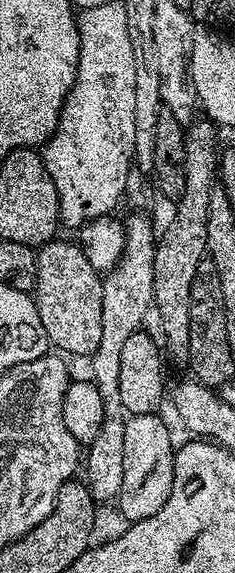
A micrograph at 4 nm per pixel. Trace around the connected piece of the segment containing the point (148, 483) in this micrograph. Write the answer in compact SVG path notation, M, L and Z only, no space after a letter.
M147 413L127 418L126 455L122 459L122 487L118 498L120 513L125 517L125 522L150 519L150 515L164 506L174 483L175 458L172 433L160 415Z

